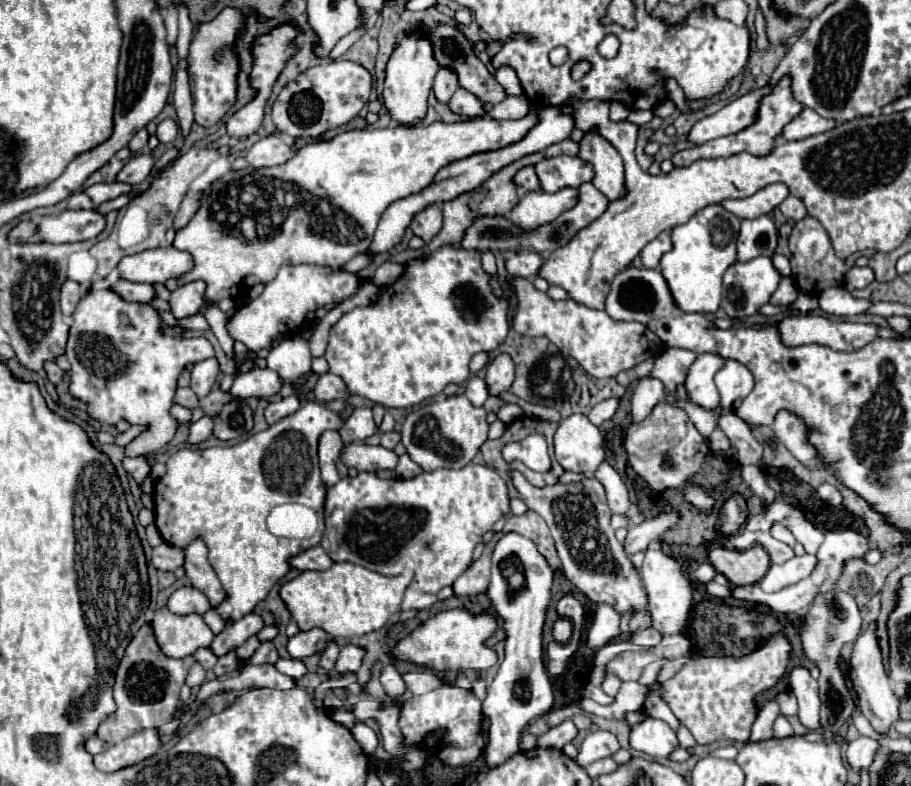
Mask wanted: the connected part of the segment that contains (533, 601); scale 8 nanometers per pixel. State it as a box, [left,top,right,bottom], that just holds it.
[483,532,555,766]

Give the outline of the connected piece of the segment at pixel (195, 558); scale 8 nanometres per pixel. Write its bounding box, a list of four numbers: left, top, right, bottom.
[183,540,227,608]

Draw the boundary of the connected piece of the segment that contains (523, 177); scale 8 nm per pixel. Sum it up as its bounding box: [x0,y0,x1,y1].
[515,166,541,190]

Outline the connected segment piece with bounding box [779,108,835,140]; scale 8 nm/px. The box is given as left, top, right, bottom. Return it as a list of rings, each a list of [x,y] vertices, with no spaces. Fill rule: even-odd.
[[[803,108],[801,114],[797,118],[793,118],[783,132],[779,134],[783,140],[803,140],[815,134],[823,134],[827,130],[831,130],[835,126],[835,120],[827,120],[819,114],[815,114],[815,110],[811,108]]]

